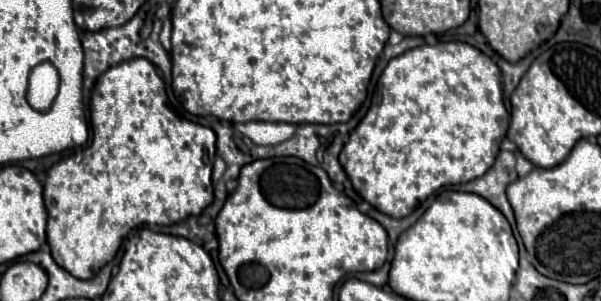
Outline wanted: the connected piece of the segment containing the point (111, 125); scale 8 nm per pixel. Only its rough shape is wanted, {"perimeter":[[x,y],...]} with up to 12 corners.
{"perimeter":[[146,58],[110,66],[92,144],[44,182],[52,258],[86,280],[133,229],[214,198],[214,130]]}

